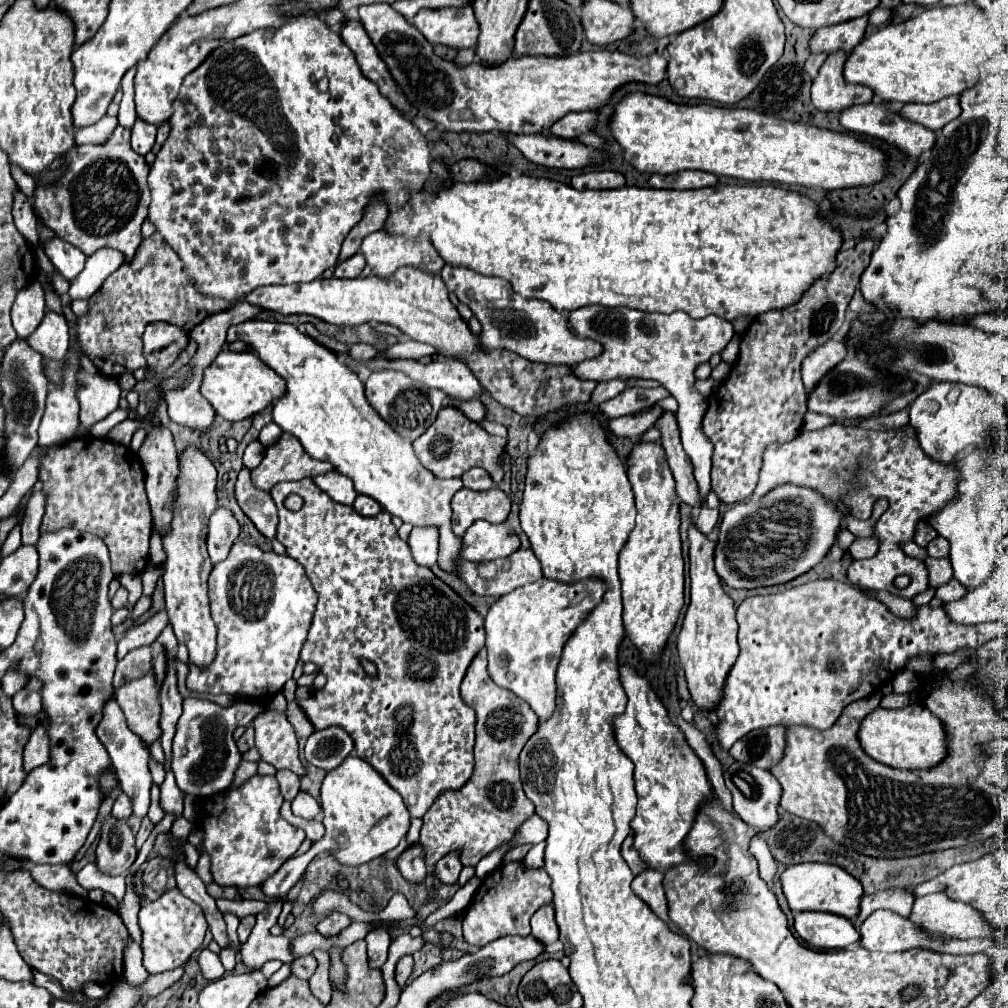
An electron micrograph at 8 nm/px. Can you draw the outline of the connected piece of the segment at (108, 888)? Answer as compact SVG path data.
M87 864L87 866L77 874L79 884L81 884L87 892L99 888L99 890L103 890L103 892L111 892L119 902L121 902L123 896L125 896L125 876L121 876L121 878L123 878L123 884L121 884L123 894L121 894L121 898L119 898L119 896L117 896L117 886L119 886L117 878L111 878L111 876L99 872L99 868L97 868L95 864Z

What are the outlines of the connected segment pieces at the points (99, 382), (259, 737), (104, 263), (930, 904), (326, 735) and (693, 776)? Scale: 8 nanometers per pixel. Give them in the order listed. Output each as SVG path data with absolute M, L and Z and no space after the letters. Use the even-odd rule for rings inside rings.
M83 368L75 374L77 378L77 400L79 400L79 432L75 436L87 436L91 426L105 416L109 416L119 402L117 380L101 378L99 374L89 374Z
M265 710L255 720L255 748L261 754L261 760L271 764L275 770L291 770L299 778L305 776L305 768L297 754L297 740L293 726L287 720L285 712Z
M111 248L97 250L93 256L87 258L83 272L71 282L69 296L89 300L99 290L103 280L109 274L113 274L121 264L123 264L123 256L117 250Z
M943 892L917 898L909 920L931 934L947 938L983 938L995 934L977 910L949 900Z
M337 726L313 732L305 744L305 760L325 772L337 768L353 750L351 736Z
M625 664L619 666L619 674L629 702L625 712L613 718L613 732L621 750L635 764L635 790L639 802L637 814L631 820L635 836L633 846L651 868L667 870L687 860L683 840L693 826L701 802L713 796L713 788L707 780L703 762L691 750L677 724L667 716L667 708L653 692L649 680Z

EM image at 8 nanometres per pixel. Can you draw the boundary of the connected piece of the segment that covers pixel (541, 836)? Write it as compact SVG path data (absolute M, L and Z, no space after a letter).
M533 814L527 822L523 822L519 832L515 834L515 846L517 844L527 844L527 842L529 844L539 844L547 838L547 832L549 832L547 822L541 816Z

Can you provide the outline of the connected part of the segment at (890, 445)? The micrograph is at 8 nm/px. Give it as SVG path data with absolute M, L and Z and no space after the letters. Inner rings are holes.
M841 424L815 432L801 430L795 440L787 444L769 444L765 448L763 468L755 490L771 490L783 482L817 488L829 498L841 496L859 520L867 520L873 512L873 504L879 498L887 498L889 510L875 524L875 536L881 542L879 552L867 560L853 560L847 574L849 582L863 590L887 590L907 600L927 590L929 580L925 564L905 556L899 544L913 538L919 520L925 520L955 496L957 470L927 458L911 426L897 432L847 428ZM901 574L911 576L911 584L903 590L893 584Z

